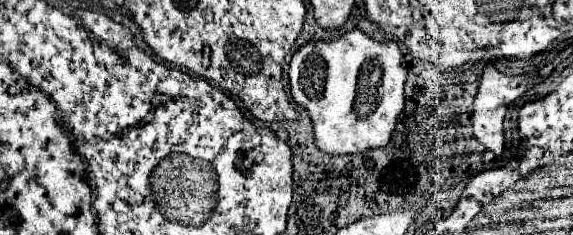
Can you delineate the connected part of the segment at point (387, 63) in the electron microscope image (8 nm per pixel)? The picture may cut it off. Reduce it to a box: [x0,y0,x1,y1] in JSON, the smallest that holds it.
[289,28,407,156]

